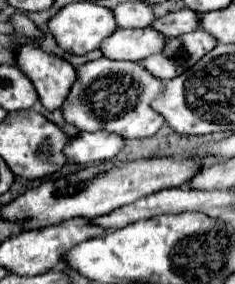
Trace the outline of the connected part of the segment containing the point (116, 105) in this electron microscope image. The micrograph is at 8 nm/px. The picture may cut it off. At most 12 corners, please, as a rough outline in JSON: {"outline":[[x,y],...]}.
{"outline":[[99,57],[63,105],[81,131],[155,135],[165,83],[133,61]]}

